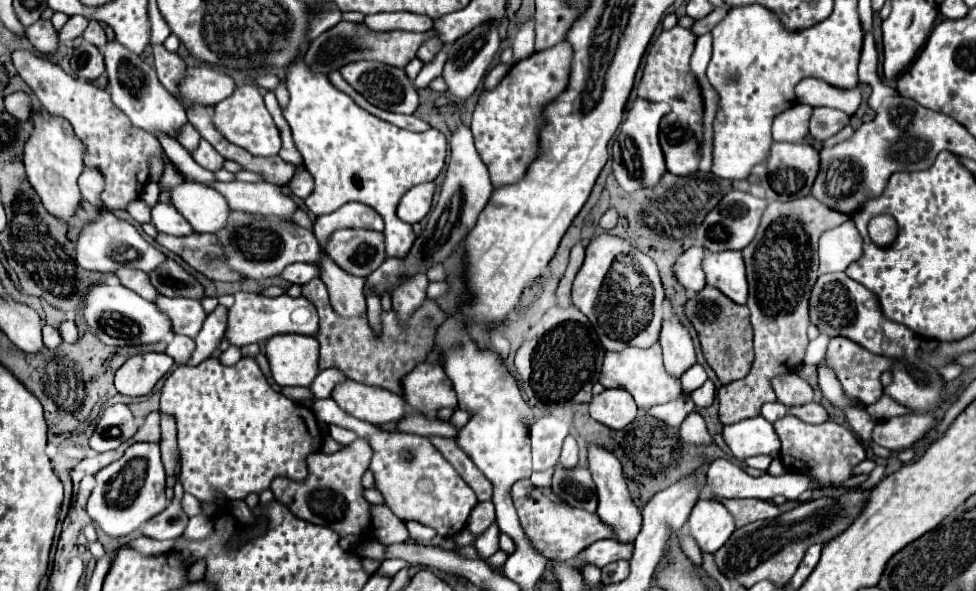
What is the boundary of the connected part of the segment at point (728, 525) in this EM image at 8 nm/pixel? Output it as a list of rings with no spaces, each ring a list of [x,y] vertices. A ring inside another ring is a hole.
[[[698,500],[688,518],[688,530],[700,550],[716,552],[734,532],[734,518],[718,500]]]

